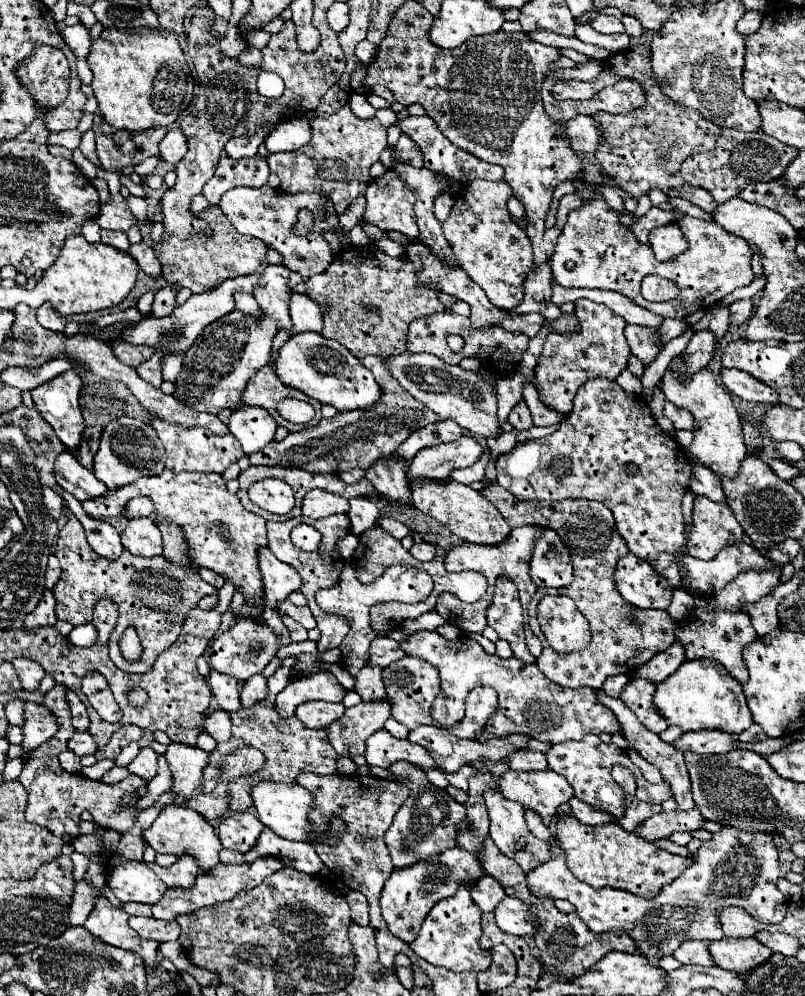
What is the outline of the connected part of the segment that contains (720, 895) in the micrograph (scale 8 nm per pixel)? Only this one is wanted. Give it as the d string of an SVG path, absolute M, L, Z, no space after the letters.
M526 808L526 824L530 832L548 844L550 860L526 874L528 890L536 898L568 900L576 906L578 916L586 926L600 934L614 928L626 930L638 946L638 952L644 954L652 964L658 964L660 956L672 954L686 940L720 940L722 928L718 924L718 910L724 906L742 906L758 922L778 924L786 916L786 896L778 890L776 882L780 876L778 848L774 844L774 832L746 832L732 826L722 826L712 840L704 842L694 856L694 862L654 900L634 896L616 888L592 888L578 878L566 866L566 852L562 850L556 836L550 832L550 826L542 818Z

